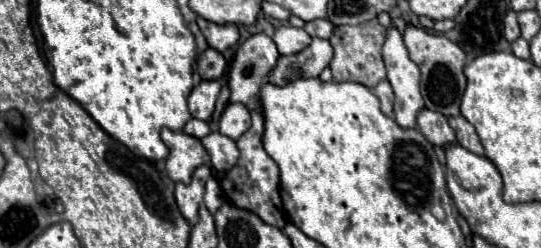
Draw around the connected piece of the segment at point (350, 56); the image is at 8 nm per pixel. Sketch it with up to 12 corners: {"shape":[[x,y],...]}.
{"shape":[[377,18],[335,28],[333,82],[385,78]]}

